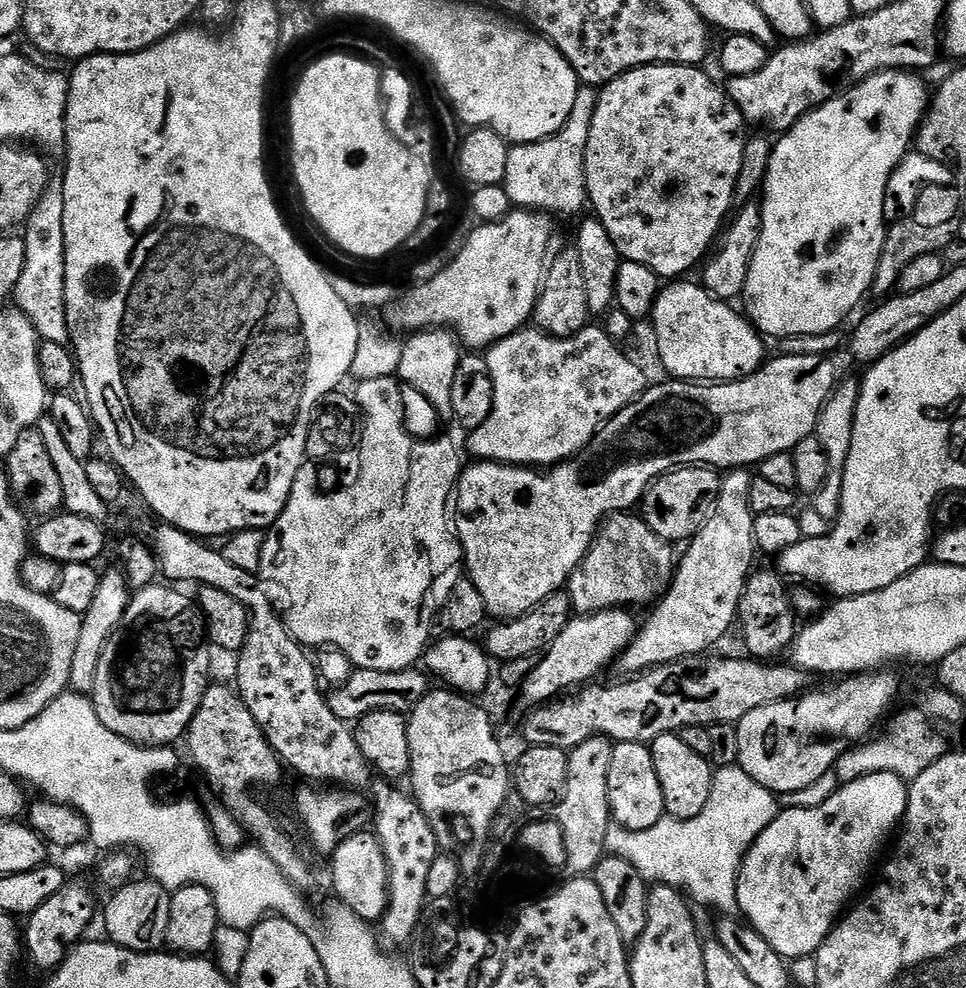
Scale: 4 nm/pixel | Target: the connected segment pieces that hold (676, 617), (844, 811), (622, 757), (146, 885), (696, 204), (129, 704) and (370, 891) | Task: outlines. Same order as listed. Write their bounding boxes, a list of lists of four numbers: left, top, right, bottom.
[[618,470,758,674],[736,774,908,957],[608,742,666,830],[102,878,172,952],[584,64,746,278],[90,582,212,748],[330,831,388,922]]

